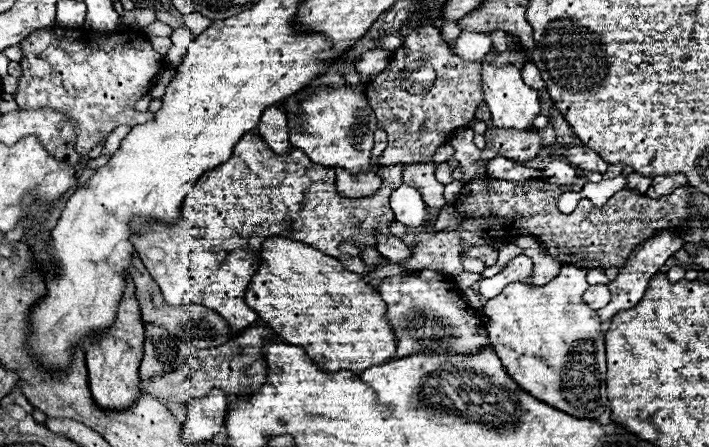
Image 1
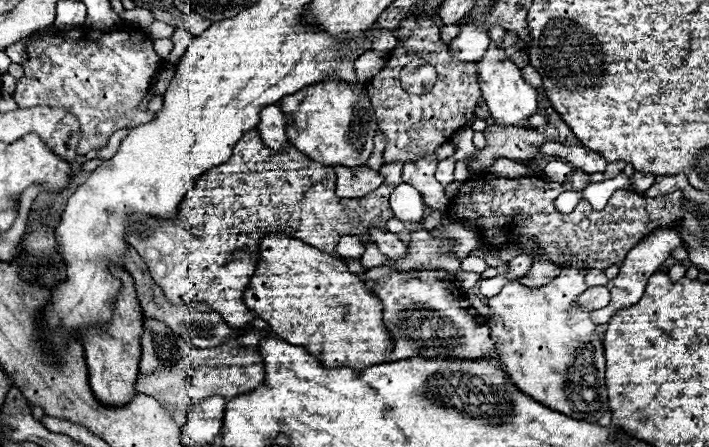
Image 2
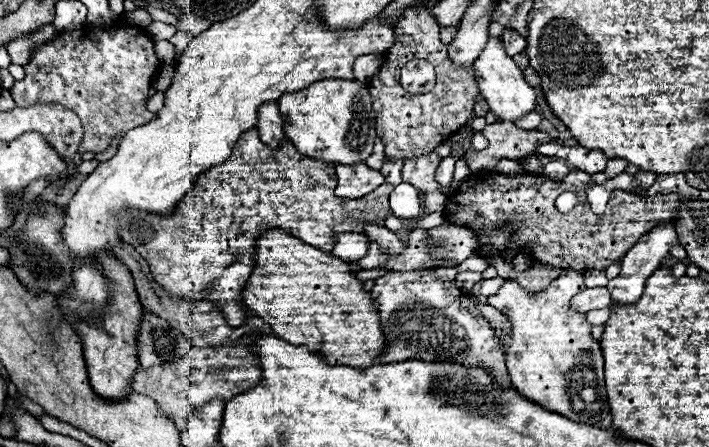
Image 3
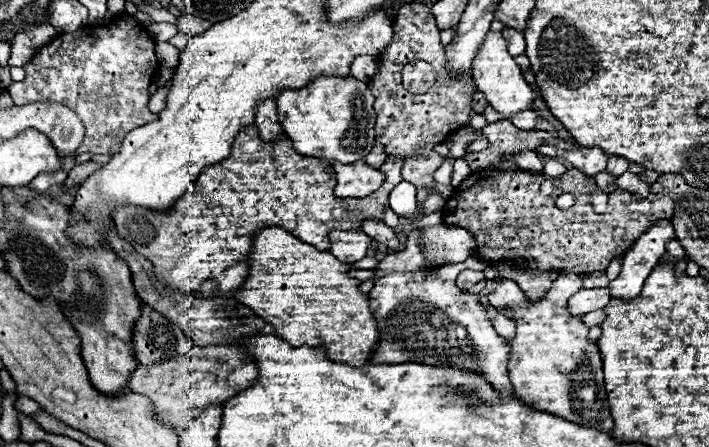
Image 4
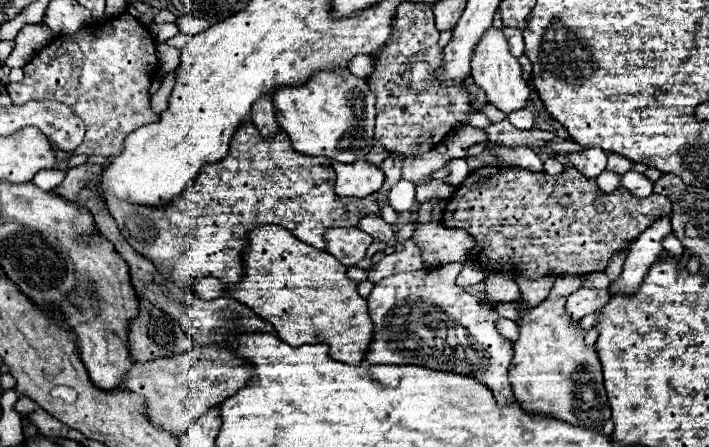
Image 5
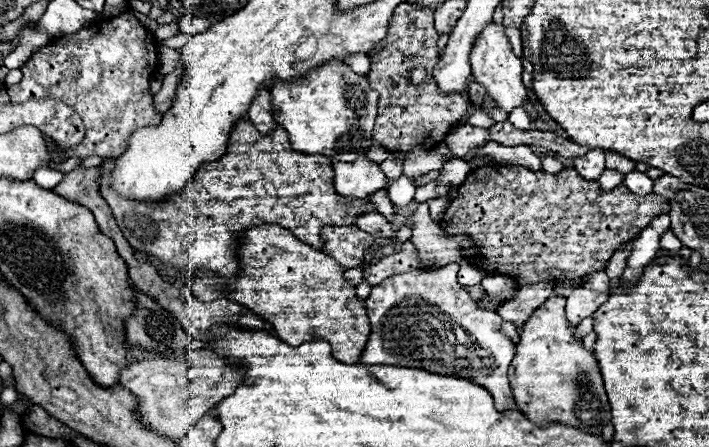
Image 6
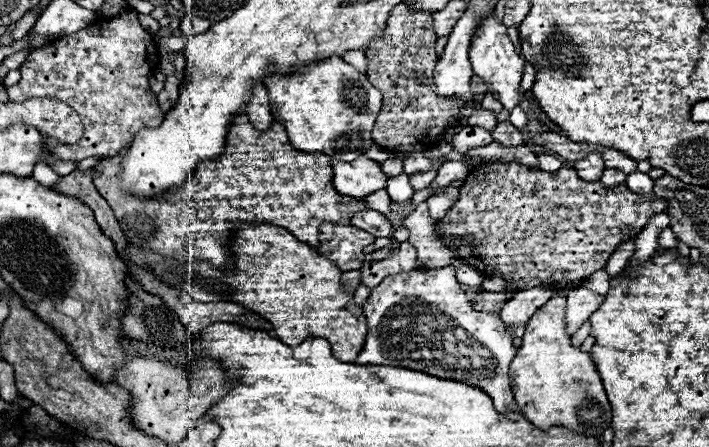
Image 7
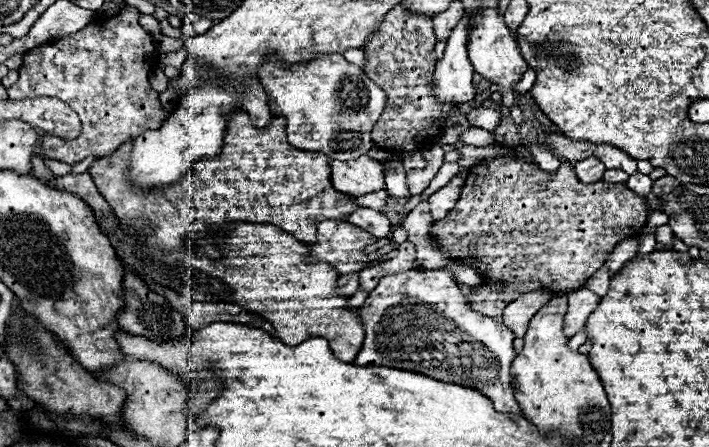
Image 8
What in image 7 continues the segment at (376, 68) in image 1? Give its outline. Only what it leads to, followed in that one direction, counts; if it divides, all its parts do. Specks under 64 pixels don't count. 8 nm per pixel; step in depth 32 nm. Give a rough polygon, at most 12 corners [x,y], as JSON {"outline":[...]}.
{"outline":[[352,50],[346,52],[343,59],[360,72],[366,72],[364,52]]}

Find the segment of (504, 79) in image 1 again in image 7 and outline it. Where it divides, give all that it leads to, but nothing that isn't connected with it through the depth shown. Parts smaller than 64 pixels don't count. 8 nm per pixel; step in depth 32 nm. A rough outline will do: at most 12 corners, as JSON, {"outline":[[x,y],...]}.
{"outline":[[482,20],[470,44],[474,74],[506,110],[518,106],[526,62],[508,28]]}

